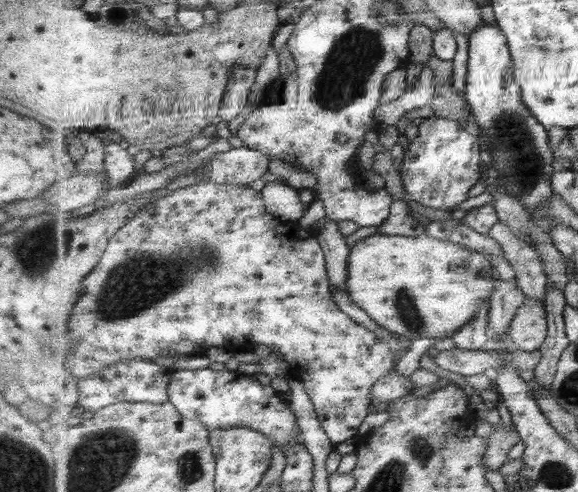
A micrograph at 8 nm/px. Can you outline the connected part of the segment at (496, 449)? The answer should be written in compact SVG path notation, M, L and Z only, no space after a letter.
M498 424L498 428L492 430L492 434L487 437L488 450L486 450L485 467L491 471L499 471L504 463L510 460L508 454L512 448L520 442L520 435L514 424Z

